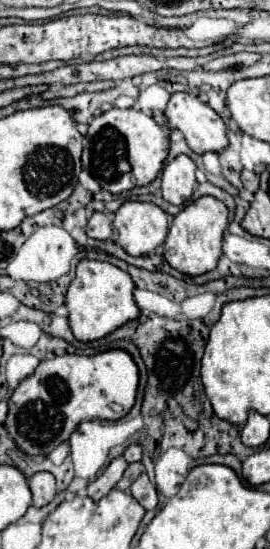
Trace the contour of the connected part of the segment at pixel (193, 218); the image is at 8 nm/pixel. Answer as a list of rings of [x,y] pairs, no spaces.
[[[201,196],[195,202],[187,204],[175,218],[169,228],[169,234],[163,242],[163,256],[171,264],[171,268],[189,274],[189,276],[199,276],[217,266],[221,252],[221,240],[223,232],[229,224],[229,212],[227,206],[213,198],[213,196]]]

